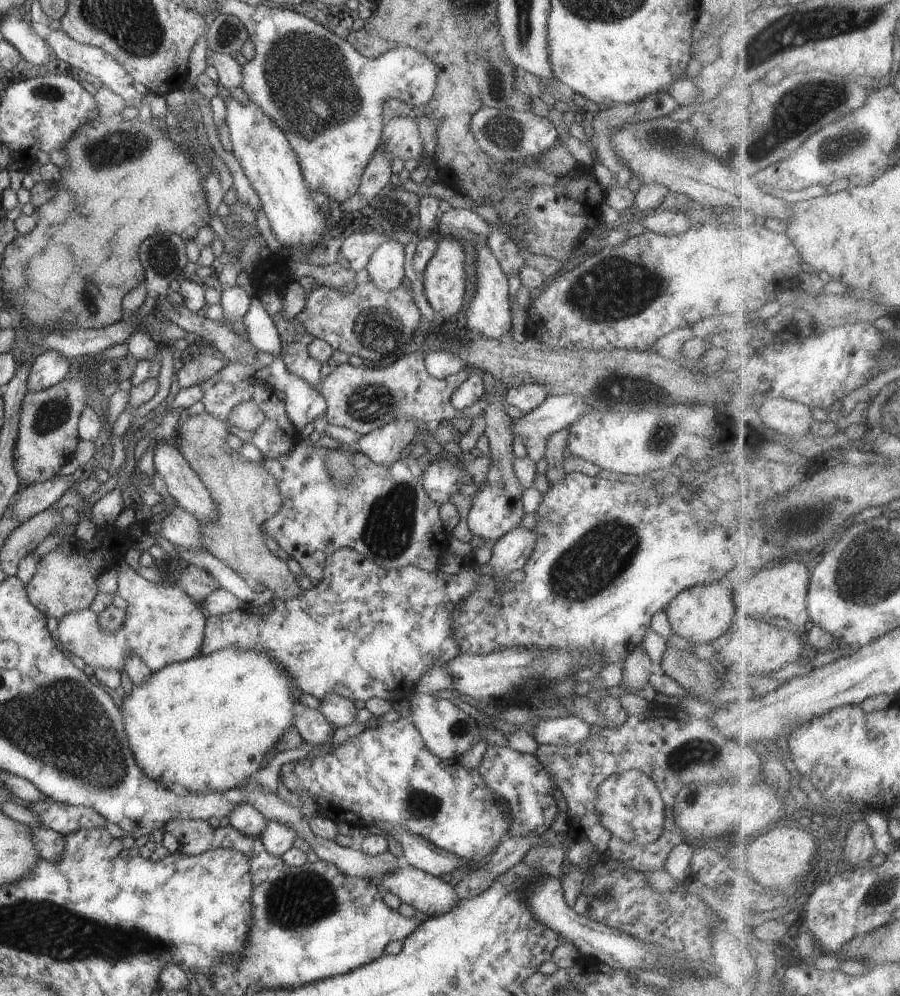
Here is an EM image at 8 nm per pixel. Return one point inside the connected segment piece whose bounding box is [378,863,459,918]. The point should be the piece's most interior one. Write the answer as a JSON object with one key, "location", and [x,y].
{"location":[433,896]}

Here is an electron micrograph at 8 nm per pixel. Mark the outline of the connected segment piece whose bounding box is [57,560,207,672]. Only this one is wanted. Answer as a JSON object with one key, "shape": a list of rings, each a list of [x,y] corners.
{"shape":[[[124,560],[113,563],[111,567],[116,570],[118,575],[117,593],[128,602],[125,610],[126,618],[124,624],[122,624],[122,628],[119,628],[118,632],[114,634],[104,632],[99,627],[97,621],[98,613],[90,608],[71,612],[58,621],[57,636],[62,646],[68,652],[72,652],[74,656],[82,658],[85,664],[89,664],[93,668],[102,667],[114,669],[118,672],[120,669],[123,669],[125,658],[132,653],[138,655],[141,661],[148,668],[151,668],[153,672],[159,671],[169,664],[185,661],[190,657],[198,655],[200,646],[202,646],[202,641],[204,640],[207,619],[202,606],[196,604],[181,588],[146,580],[134,570],[134,567],[130,567]]]}

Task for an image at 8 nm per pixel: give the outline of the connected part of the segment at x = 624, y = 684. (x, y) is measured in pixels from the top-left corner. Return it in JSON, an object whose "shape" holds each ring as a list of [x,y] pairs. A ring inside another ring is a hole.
{"shape":[[[642,645],[630,653],[622,666],[623,677],[620,687],[624,688],[625,693],[637,694],[639,690],[646,686],[651,675],[650,666],[652,664],[653,660],[648,656]]]}

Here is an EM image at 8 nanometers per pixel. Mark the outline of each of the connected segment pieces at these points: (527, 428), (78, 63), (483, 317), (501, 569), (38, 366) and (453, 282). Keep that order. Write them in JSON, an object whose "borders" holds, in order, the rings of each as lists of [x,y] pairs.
{"borders":[[[[548,395],[534,410],[523,413],[522,418],[513,419],[512,432],[522,438],[527,456],[539,461],[545,456],[550,435],[569,428],[584,413],[592,411],[583,399],[574,395]]],[[[52,29],[44,40],[51,48],[51,52],[54,52],[60,60],[68,62],[70,68],[76,75],[92,74],[92,76],[96,76],[104,87],[109,88],[112,92],[121,96],[128,107],[134,106],[136,108],[136,106],[140,104],[142,95],[134,88],[133,78],[126,72],[126,69],[121,64],[118,64],[116,59],[104,49],[83,45],[71,39],[62,29]]],[[[477,238],[473,243],[478,250],[475,252],[477,257],[477,290],[470,307],[466,311],[467,328],[470,332],[475,332],[491,339],[500,340],[511,337],[512,313],[507,274],[502,270],[498,259],[489,249],[486,239]]],[[[518,525],[511,531],[508,531],[504,536],[501,536],[492,548],[491,558],[485,568],[491,566],[494,568],[492,576],[495,579],[503,580],[508,579],[508,574],[514,570],[522,569],[526,561],[530,558],[537,543],[537,534],[533,530],[528,530],[522,525]]],[[[56,351],[37,356],[29,368],[27,390],[38,392],[58,384],[66,378],[70,365],[69,359]]],[[[448,235],[437,242],[438,248],[420,277],[419,288],[423,304],[429,304],[436,313],[439,312],[444,318],[458,314],[464,306],[464,292],[466,292],[465,256],[462,244],[457,240],[452,235]]]]}

